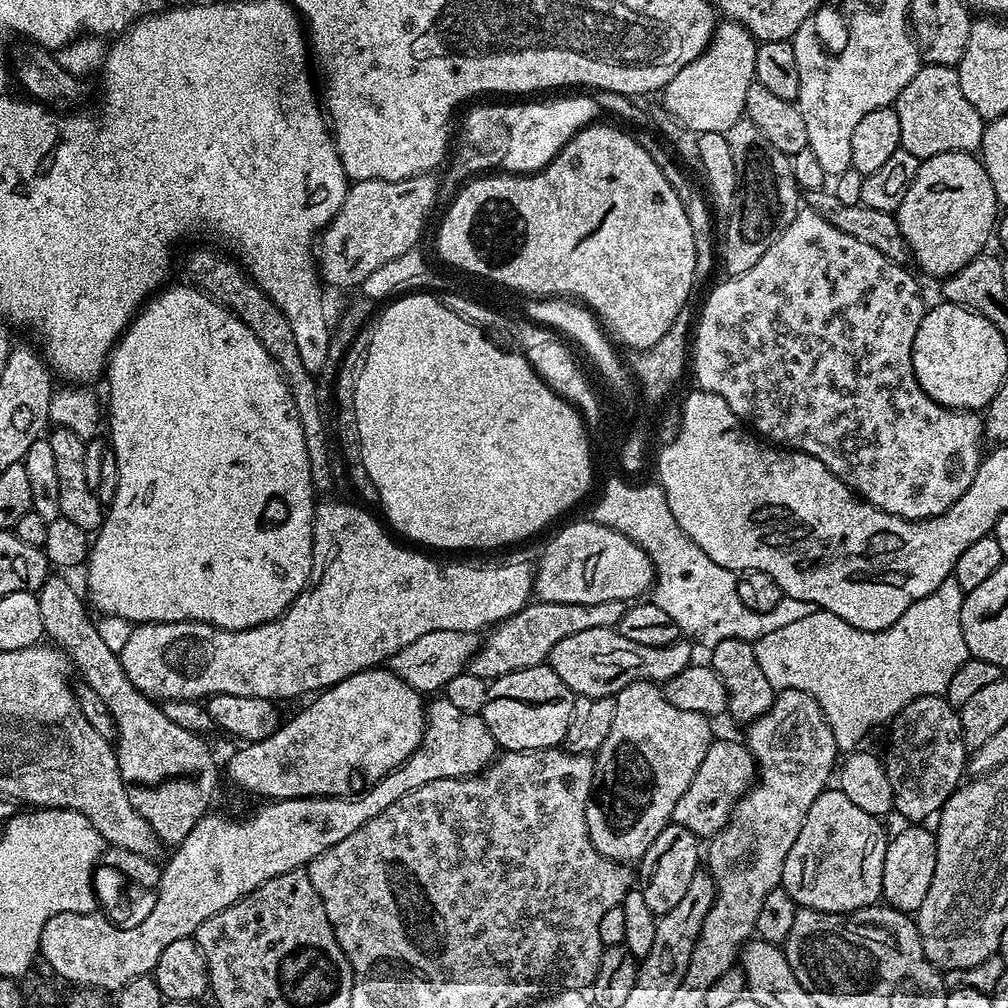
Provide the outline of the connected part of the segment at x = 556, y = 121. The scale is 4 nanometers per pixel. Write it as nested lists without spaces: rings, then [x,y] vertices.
[[[566,96],[552,100],[542,98],[540,102],[508,104],[505,119],[508,119],[510,141],[501,167],[513,175],[529,175],[548,165],[576,133],[601,115],[602,109],[597,99],[588,96]]]

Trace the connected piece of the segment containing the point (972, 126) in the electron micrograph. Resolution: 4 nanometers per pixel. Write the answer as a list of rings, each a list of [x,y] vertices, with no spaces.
[[[924,64],[906,82],[894,105],[898,126],[902,126],[900,147],[921,160],[947,152],[975,153],[984,137],[985,120],[966,102],[955,67],[946,64]]]

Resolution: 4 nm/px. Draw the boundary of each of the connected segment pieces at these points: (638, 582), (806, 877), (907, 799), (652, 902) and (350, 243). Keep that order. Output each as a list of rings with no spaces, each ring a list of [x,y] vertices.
[[[585,518],[568,524],[548,540],[534,568],[534,596],[546,602],[636,602],[654,584],[652,559],[626,534]]]
[[[829,786],[814,798],[814,806],[806,814],[806,822],[802,822],[802,830],[798,830],[798,838],[794,838],[794,846],[790,846],[790,854],[786,854],[786,862],[782,866],[781,885],[788,891],[788,896],[792,903],[800,908],[812,908],[816,912],[838,912],[841,914],[855,914],[862,908],[873,907],[883,897],[882,890],[882,862],[886,862],[886,850],[890,839],[889,833],[884,833],[884,828],[877,817],[866,814],[866,810],[861,810],[846,794],[840,791],[839,787]]]
[[[920,696],[892,717],[891,728],[892,753],[886,756],[886,767],[893,809],[908,819],[905,821],[928,822],[939,813],[966,776],[970,752],[964,747],[960,713],[951,708],[944,696]]]
[[[669,822],[666,827],[654,838],[650,850],[638,862],[640,876],[638,872],[638,891],[646,898],[646,906],[656,917],[662,917],[678,902],[682,902],[686,890],[690,890],[690,882],[698,874],[698,867],[702,864],[702,844],[701,841],[686,826],[678,826]]]
[[[425,174],[423,176],[411,176],[408,180],[358,180],[349,187],[346,198],[342,202],[342,206],[338,210],[338,214],[333,218],[328,227],[323,229],[318,236],[318,271],[322,277],[325,285],[333,284],[336,288],[354,288],[359,289],[361,285],[366,282],[370,274],[374,270],[378,270],[380,266],[390,262],[391,259],[398,258],[399,255],[404,254],[406,251],[415,249],[420,243],[420,235],[424,232],[424,223],[428,220],[428,215],[432,212],[432,207],[438,204],[437,187],[438,180],[435,175]]]

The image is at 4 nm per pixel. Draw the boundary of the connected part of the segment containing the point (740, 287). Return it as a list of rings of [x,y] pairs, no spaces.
[[[813,207],[802,208],[789,219],[778,242],[774,242],[774,246],[770,246],[770,250],[766,250],[766,254],[758,258],[755,266],[750,266],[746,274],[724,278],[705,298],[700,321],[697,319],[694,324],[690,372],[696,375],[696,380],[700,383],[697,385],[703,391],[722,397],[726,406],[730,406],[730,410],[736,415],[736,419],[747,425],[757,437],[773,445],[818,458],[818,462],[822,462],[826,470],[833,472],[842,483],[875,508],[881,508],[891,516],[901,516],[903,520],[928,520],[932,516],[940,516],[955,500],[962,498],[962,494],[966,494],[966,486],[974,482],[974,474],[982,459],[980,444],[982,445],[984,426],[981,417],[972,410],[944,408],[931,400],[920,388],[914,374],[912,347],[926,311],[926,304],[920,301],[920,288],[916,285],[915,278],[907,272],[907,267],[903,263],[892,261],[886,254],[879,253],[873,246],[860,242],[853,235],[838,230],[838,227],[832,226]]]

